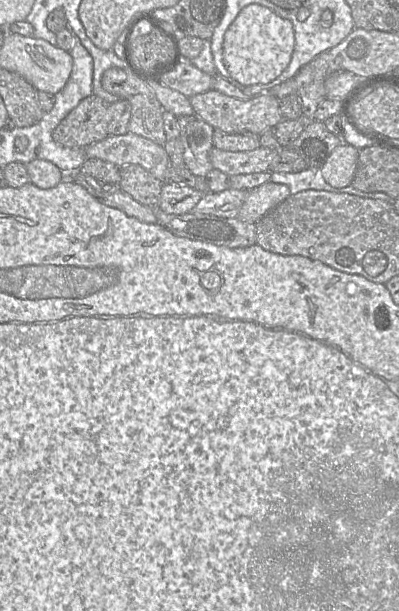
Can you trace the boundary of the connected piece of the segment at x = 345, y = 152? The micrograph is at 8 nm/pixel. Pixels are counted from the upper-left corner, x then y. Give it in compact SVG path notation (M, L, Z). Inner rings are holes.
M349 144L338 145L320 167L325 181L335 188L351 185L354 178L359 150Z

